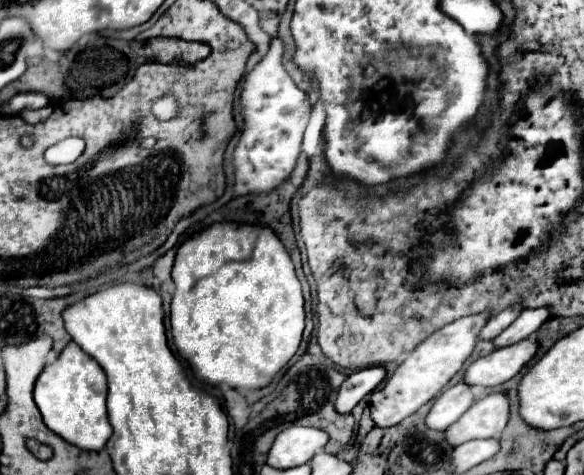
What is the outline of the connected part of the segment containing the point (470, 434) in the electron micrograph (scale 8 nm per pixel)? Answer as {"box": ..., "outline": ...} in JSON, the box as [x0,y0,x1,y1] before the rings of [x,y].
{"box":[445,393,509,447],"outline":[[[491,393],[469,407],[461,419],[445,429],[445,441],[457,447],[471,439],[499,437],[509,421],[509,399],[503,393]]]}

